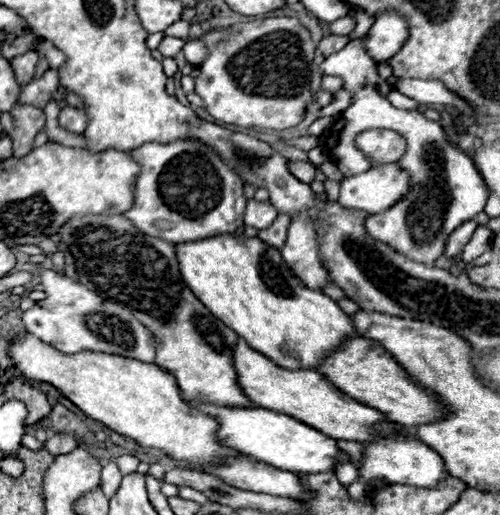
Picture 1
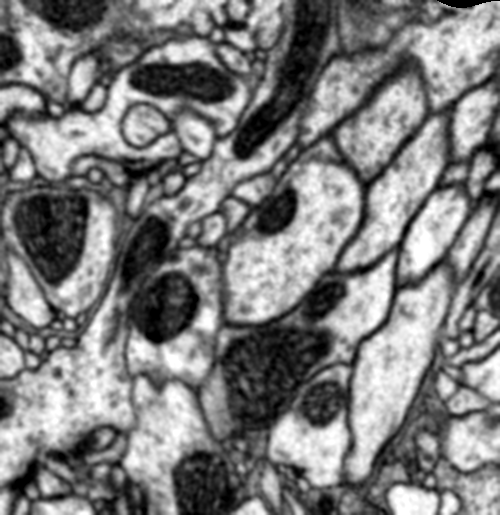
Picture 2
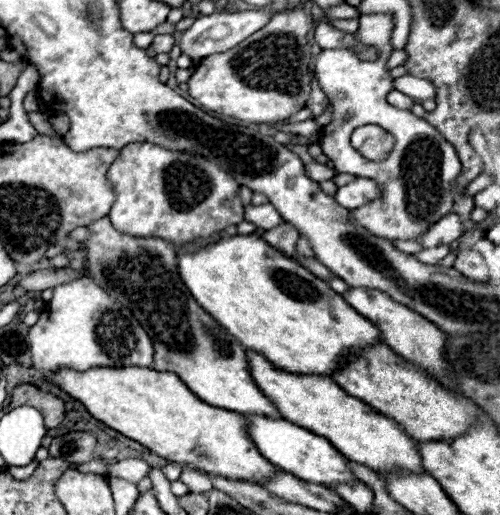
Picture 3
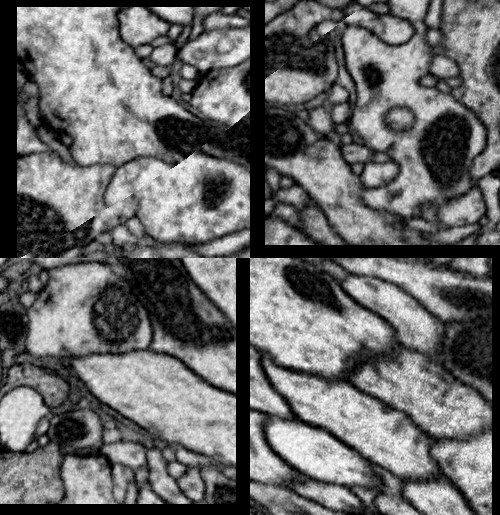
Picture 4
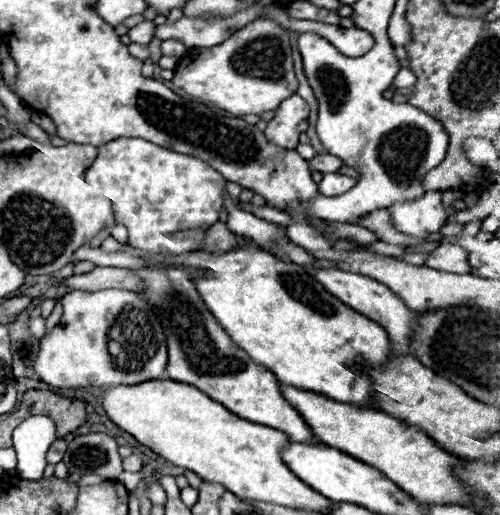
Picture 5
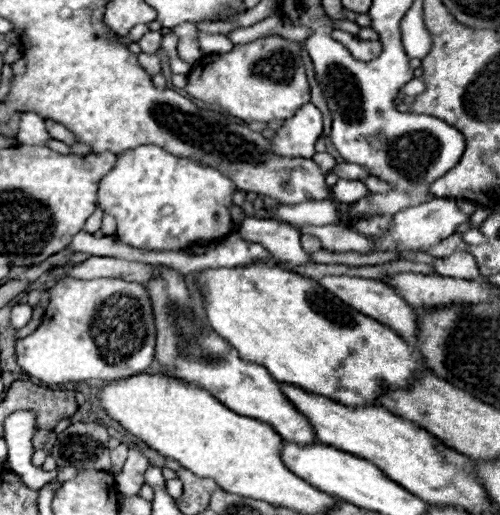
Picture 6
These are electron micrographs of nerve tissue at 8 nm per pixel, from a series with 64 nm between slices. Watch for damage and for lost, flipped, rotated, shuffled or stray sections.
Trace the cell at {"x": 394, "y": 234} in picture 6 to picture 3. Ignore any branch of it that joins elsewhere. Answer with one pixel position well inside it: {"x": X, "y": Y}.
{"x": 450, "y": 229}

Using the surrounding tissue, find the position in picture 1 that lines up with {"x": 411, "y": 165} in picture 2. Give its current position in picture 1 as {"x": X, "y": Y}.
{"x": 361, "y": 416}

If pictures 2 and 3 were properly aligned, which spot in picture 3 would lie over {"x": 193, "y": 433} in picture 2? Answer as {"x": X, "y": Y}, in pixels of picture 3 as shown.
{"x": 74, "y": 203}

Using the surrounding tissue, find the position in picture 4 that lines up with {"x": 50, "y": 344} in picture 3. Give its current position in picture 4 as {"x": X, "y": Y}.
{"x": 48, "y": 325}

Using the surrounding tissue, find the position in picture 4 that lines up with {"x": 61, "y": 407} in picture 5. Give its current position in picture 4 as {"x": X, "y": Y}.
{"x": 46, "y": 380}

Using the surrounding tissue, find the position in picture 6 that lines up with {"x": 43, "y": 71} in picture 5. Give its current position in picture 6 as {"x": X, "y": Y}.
{"x": 56, "y": 79}

